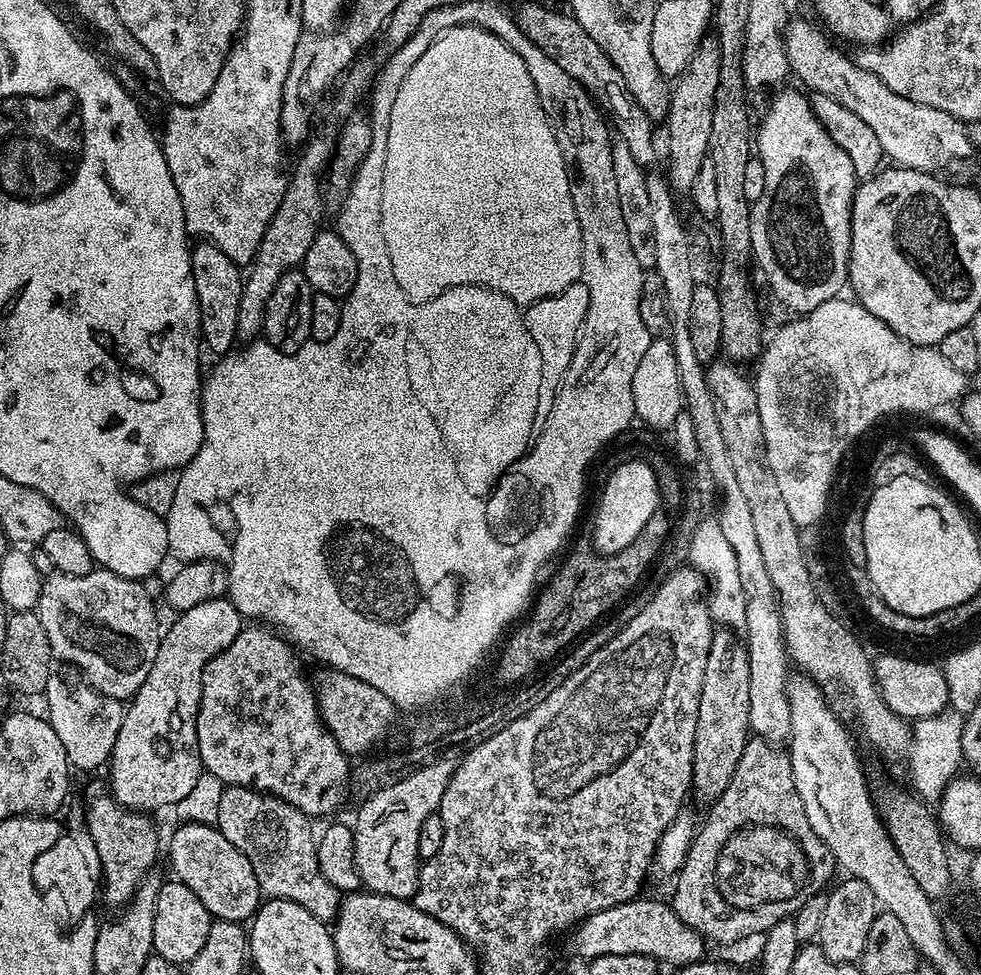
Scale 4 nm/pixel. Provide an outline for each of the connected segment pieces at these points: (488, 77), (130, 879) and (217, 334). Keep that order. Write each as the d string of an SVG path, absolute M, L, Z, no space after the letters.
M475 23L459 24L457 28L451 28L443 32L428 47L426 54L422 54L422 58L418 58L418 62L414 62L414 66L410 66L410 74L406 74L406 78L402 78L402 86L398 86L396 97L394 97L394 106L390 106L390 122L386 130L386 162L382 170L382 218L387 228L384 237L386 238L386 251L390 253L390 266L396 269L395 276L399 280L402 294L406 294L406 298L414 301L415 304L426 302L451 288L461 288L467 284L473 284L481 289L493 288L494 291L502 293L506 298L510 298L515 304L527 306L538 302L542 298L550 298L554 294L566 290L566 286L577 283L583 277L584 259L582 258L582 250L584 247L582 246L582 230L578 222L578 214L574 210L572 181L568 174L568 163L564 160L562 150L558 146L552 124L548 121L548 115L544 113L540 95L534 86L534 78L530 78L530 70L526 70L526 62L520 57L519 51L513 45L507 44L501 36L496 36L489 32L487 28L479 27Z
M103 779L89 782L84 800L88 803L88 809L84 808L82 812L84 827L93 839L101 862L102 900L113 910L119 910L132 901L140 883L153 871L152 863L162 852L162 840L160 844L160 836L152 825L153 817L132 808L123 808L113 798Z
M200 242L191 249L192 277L194 278L194 290L198 298L198 310L200 311L200 334L202 344L216 356L227 355L232 343L238 340L236 327L238 326L238 302L242 302L242 290L244 289L244 276L241 265L235 264L218 246L210 242Z

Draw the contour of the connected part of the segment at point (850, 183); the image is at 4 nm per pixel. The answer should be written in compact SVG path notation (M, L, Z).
M781 87L775 93L777 96L769 102L768 109L765 110L764 117L760 120L760 126L758 122L758 127L754 132L754 152L766 170L766 186L762 190L762 198L758 198L752 204L750 242L752 243L754 264L764 271L764 276L768 279L773 294L792 311L792 314L803 314L814 310L814 306L822 306L822 302L837 299L843 293L840 291L845 291L848 283L848 259L850 258L850 242L852 241L852 200L856 197L858 178L854 174L854 164L847 157L846 150L842 150L842 146L838 146L838 142L834 142L834 138L830 138L830 134L826 134L822 122L818 122L812 109L811 99L803 91L800 91L801 93L795 92L794 89L788 87Z

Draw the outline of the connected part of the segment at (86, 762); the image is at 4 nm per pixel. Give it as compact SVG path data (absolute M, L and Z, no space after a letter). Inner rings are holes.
M52 674L43 694L49 702L47 721L54 734L62 742L62 750L66 750L66 758L73 769L80 772L92 772L95 768L103 769L112 755L114 738L118 738L118 730L124 721L126 711L121 701L102 694L87 682L71 684L64 676Z

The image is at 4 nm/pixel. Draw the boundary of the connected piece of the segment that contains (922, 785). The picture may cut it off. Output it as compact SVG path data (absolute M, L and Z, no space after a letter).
M945 710L936 716L927 716L925 720L917 720L911 725L906 761L908 760L908 776L913 784L911 787L921 800L939 801L948 783L955 780L961 771L964 764L962 754L964 722L965 717L961 713Z

